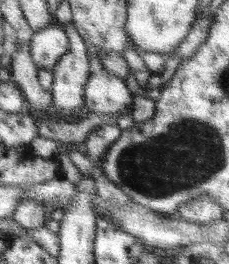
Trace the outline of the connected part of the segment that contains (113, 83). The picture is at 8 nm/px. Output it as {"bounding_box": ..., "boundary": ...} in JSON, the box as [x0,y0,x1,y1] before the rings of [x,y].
{"bounding_box":[84,69,132,114],"boundary":[[[94,69],[84,86],[86,114],[120,113],[132,107],[132,95],[125,81],[105,69]]]}

